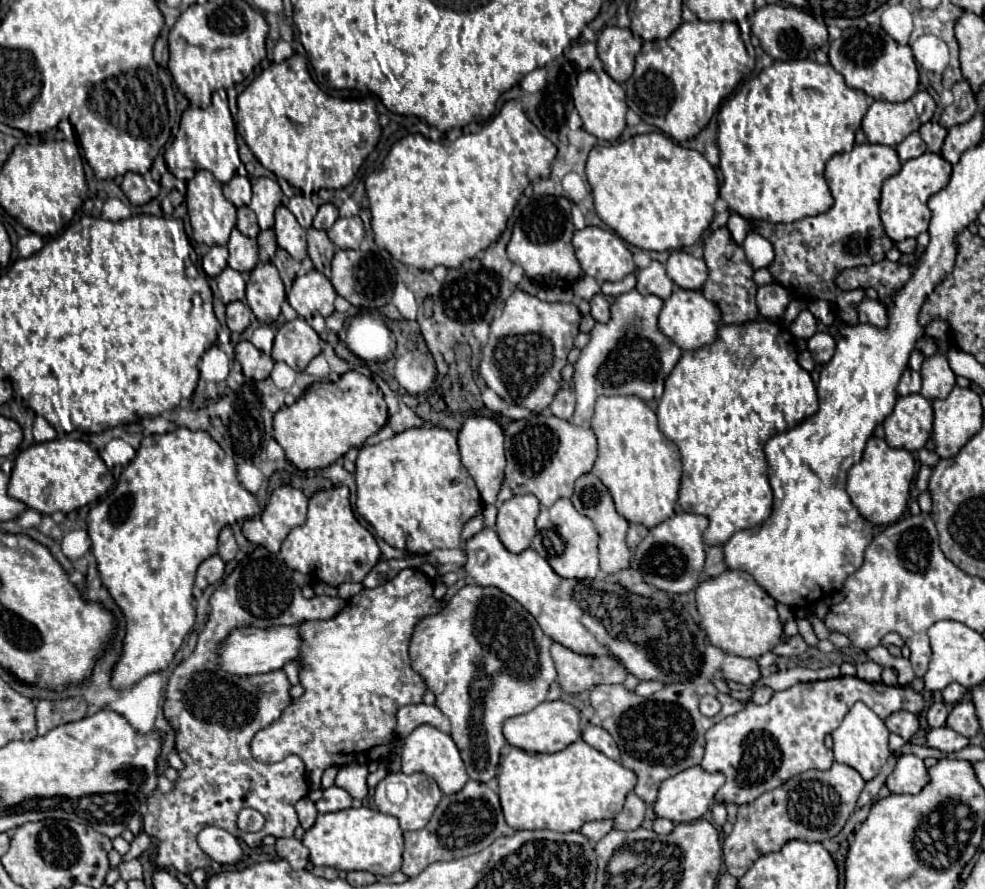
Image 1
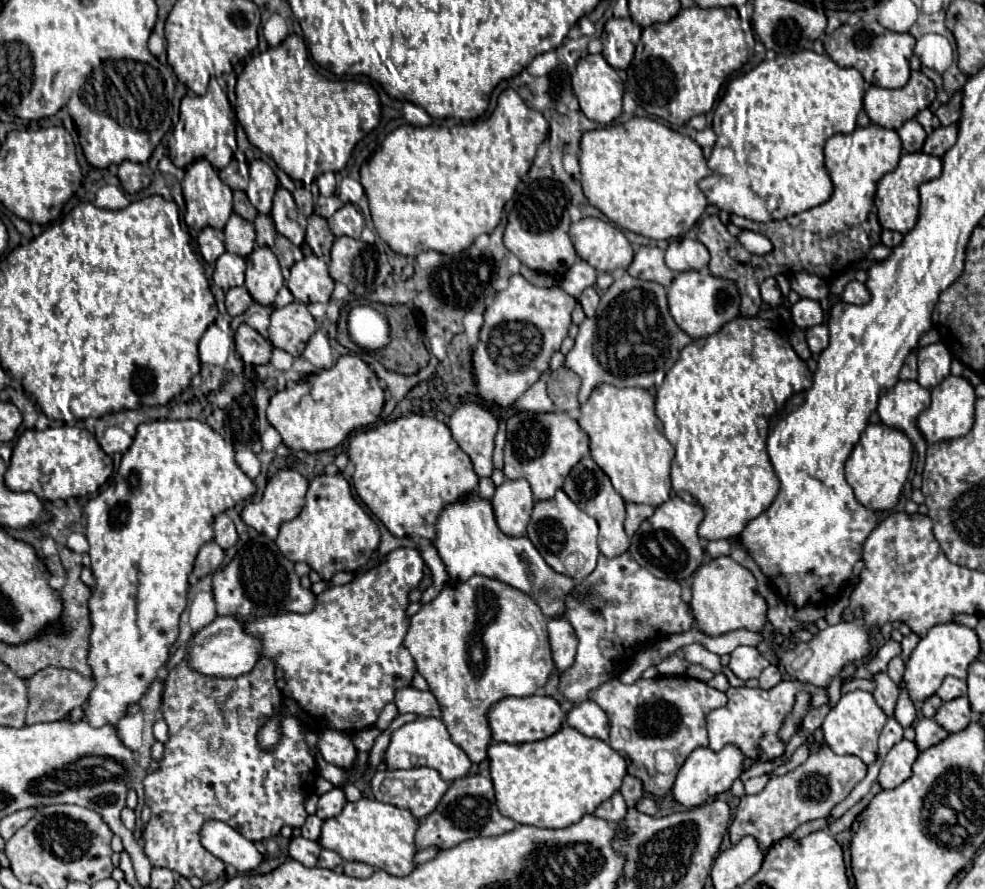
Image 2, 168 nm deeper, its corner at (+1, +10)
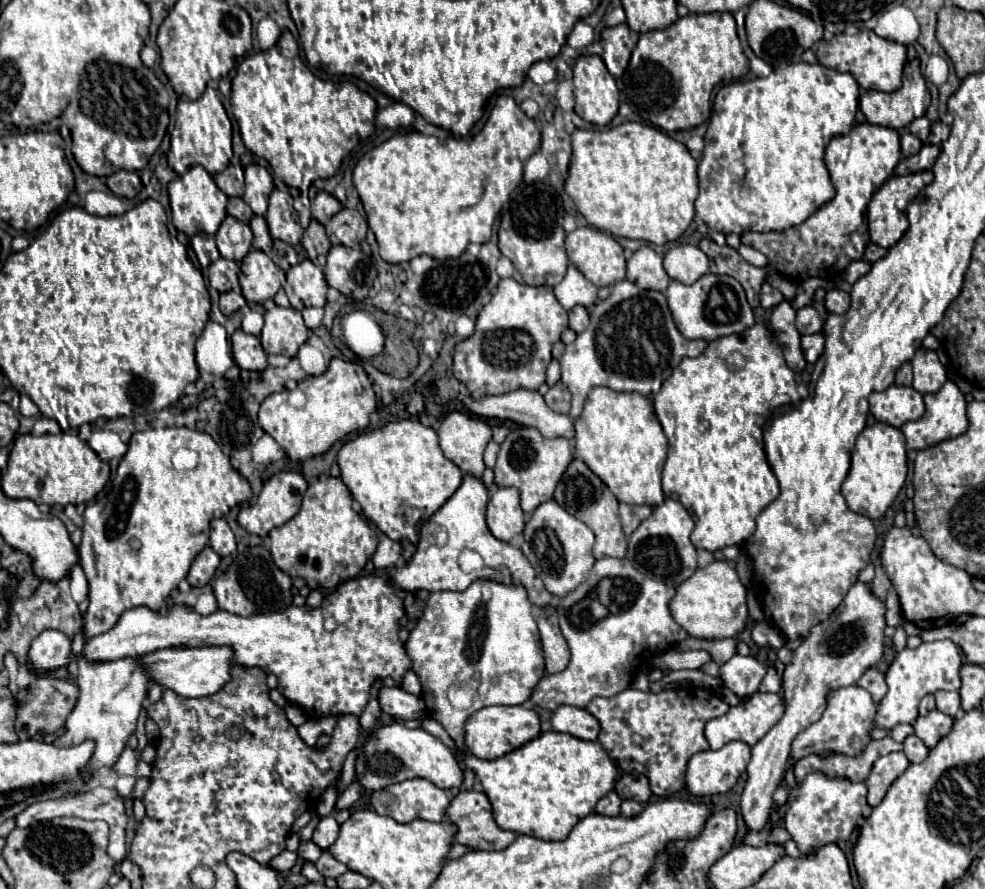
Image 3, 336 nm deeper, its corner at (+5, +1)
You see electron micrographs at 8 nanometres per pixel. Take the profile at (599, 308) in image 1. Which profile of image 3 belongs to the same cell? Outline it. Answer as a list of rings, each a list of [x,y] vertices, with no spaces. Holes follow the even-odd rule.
[[[573,307],[569,311],[569,329],[573,329],[575,333],[583,333],[589,325],[589,313],[585,307]]]

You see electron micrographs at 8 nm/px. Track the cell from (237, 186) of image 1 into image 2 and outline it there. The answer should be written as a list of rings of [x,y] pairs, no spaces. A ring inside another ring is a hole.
[[[237,152],[231,160],[231,164],[223,170],[219,170],[221,180],[231,188],[231,190],[245,190],[247,182],[249,182],[249,168],[247,168],[247,160],[243,158],[241,152]]]

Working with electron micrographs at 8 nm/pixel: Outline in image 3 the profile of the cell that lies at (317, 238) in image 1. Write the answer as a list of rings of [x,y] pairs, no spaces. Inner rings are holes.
[[[315,219],[305,229],[301,243],[303,243],[309,259],[315,265],[319,265],[319,255],[327,255],[327,251],[331,249],[331,243],[329,243],[329,237],[325,233],[325,227],[319,221],[315,221]]]

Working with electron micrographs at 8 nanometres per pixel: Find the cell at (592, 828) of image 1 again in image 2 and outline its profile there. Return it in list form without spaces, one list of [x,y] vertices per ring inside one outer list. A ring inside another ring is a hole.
[[[617,792],[617,794],[613,794],[607,802],[603,802],[603,804],[595,810],[595,816],[603,818],[603,820],[607,820],[607,822],[619,822],[619,820],[623,820],[625,812],[627,812],[625,800],[623,800],[623,796]]]

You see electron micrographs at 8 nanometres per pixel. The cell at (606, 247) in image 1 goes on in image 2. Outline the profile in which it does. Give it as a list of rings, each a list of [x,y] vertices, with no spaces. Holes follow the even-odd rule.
[[[581,218],[571,224],[571,242],[585,262],[597,272],[613,272],[633,262],[633,248],[625,234],[599,218]]]

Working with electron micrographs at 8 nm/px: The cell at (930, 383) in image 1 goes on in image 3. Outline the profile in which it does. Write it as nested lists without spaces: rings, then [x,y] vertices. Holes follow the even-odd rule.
[[[917,349],[913,361],[913,389],[921,395],[937,393],[941,385],[947,381],[945,367],[939,363],[937,353],[931,349]]]

